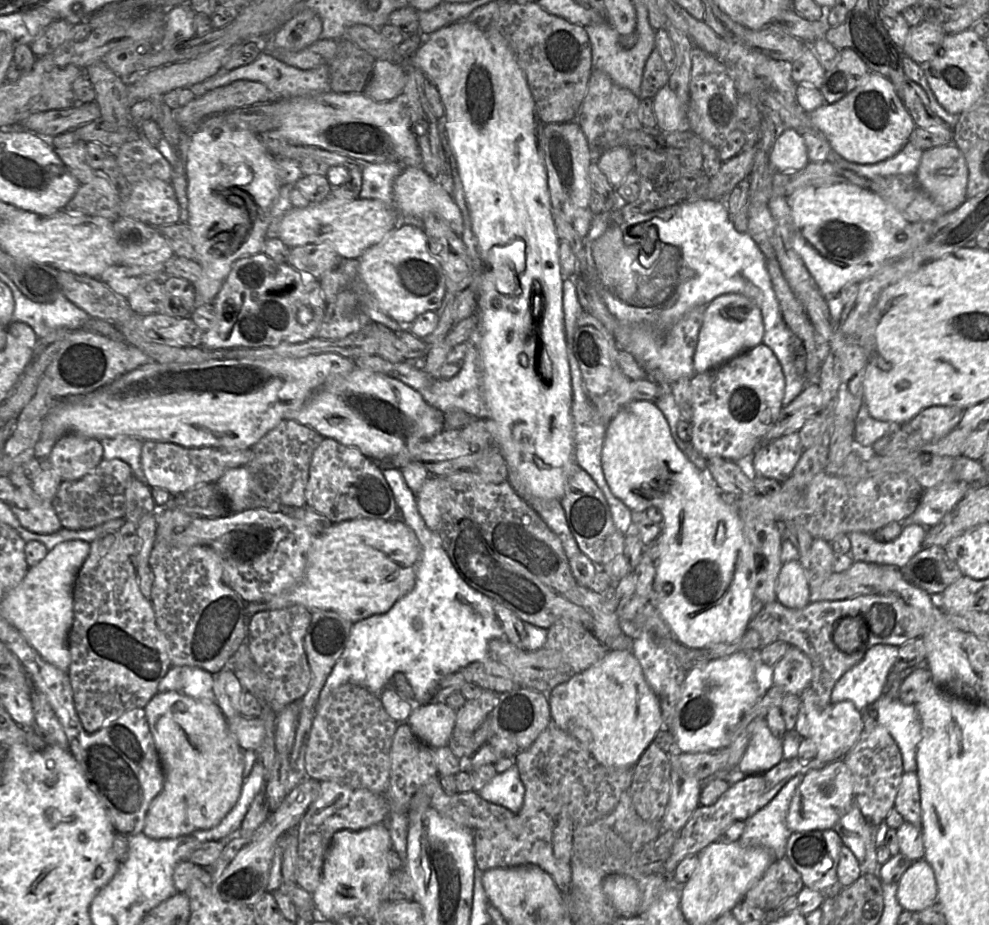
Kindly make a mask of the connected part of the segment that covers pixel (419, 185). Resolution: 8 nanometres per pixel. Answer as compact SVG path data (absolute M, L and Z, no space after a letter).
M422 168L403 169L393 183L393 195L396 208L400 213L421 219L428 214L438 215L457 236L461 236L463 220L454 198L430 178Z

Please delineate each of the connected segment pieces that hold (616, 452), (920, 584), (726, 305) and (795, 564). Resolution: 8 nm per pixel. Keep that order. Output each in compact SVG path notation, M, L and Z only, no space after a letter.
M634 400L609 422L602 450L602 469L612 493L632 512L656 507L662 513L661 553L654 561L655 602L675 638L692 649L740 641L752 619L754 598L743 522L723 500L706 470L696 467L677 446L667 419L654 401Z
M943 547L922 548L903 568L903 577L911 584L937 597L963 576Z
M727 293L714 298L705 306L693 357L695 374L716 368L739 353L761 344L763 335L762 312L754 301L737 293Z
M799 560L783 563L776 584L776 601L791 609L810 603L810 586Z

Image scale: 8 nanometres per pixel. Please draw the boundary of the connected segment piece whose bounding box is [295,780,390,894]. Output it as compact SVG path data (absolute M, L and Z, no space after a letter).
M321 781L318 797L311 803L296 827L298 852L295 877L297 884L310 894L317 889L322 878L325 856L337 831L343 829L359 831L374 824L386 824L389 814L383 794L364 788L353 788L334 781Z

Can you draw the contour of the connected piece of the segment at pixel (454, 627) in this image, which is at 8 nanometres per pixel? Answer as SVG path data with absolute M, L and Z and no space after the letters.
M401 469L381 471L393 492L402 519L414 531L419 541L420 558L416 583L413 589L386 613L374 614L352 625L346 647L332 668L319 697L324 701L333 690L345 683L364 687L379 695L394 674L402 672L413 688L417 704L426 705L434 701L437 687L444 677L471 663L491 658L489 643L493 639L503 638L504 631L495 612L495 601L463 579L444 549L439 531L432 531L427 527L417 507L416 493L405 482Z

